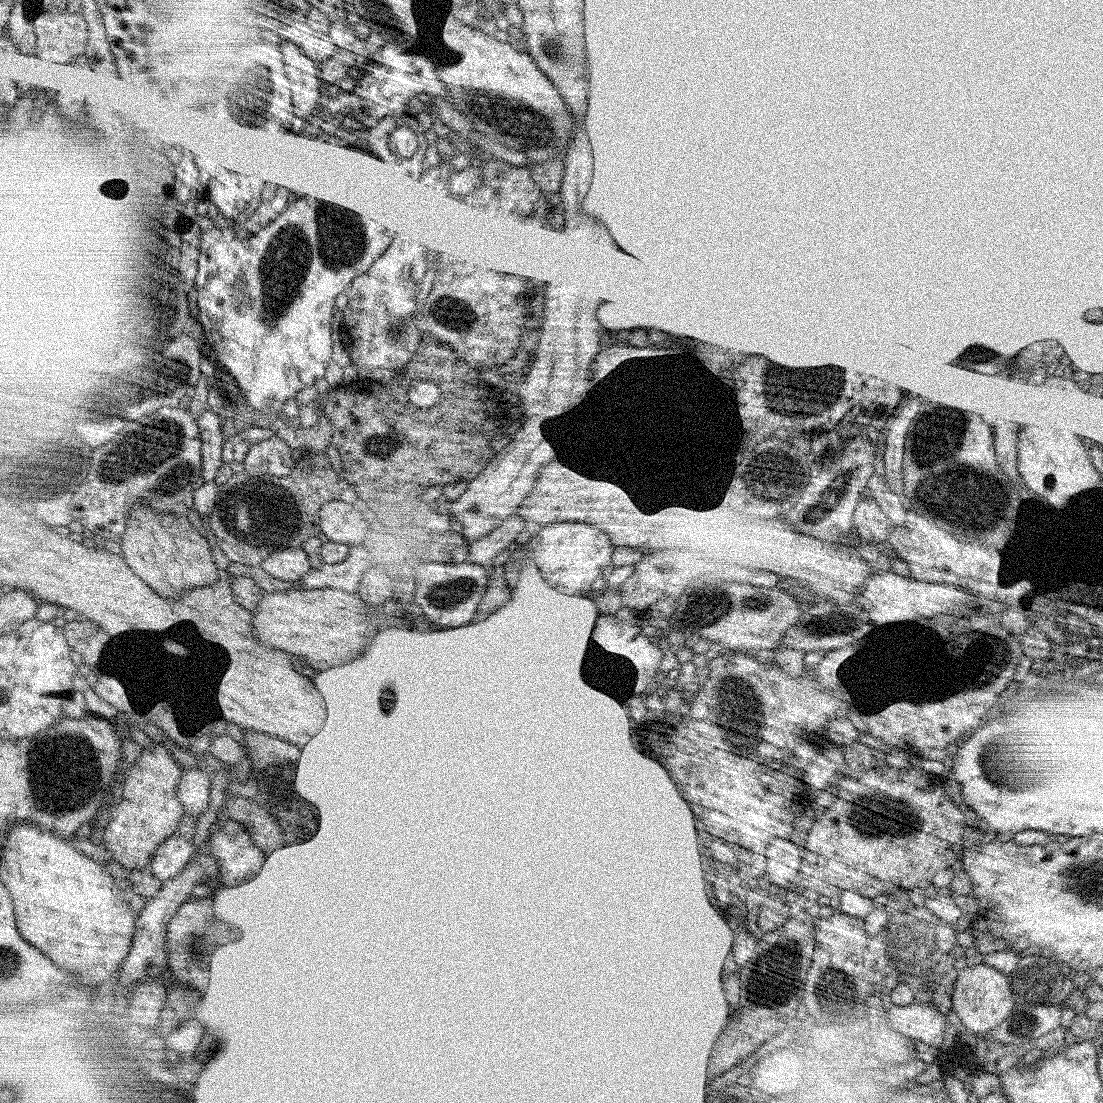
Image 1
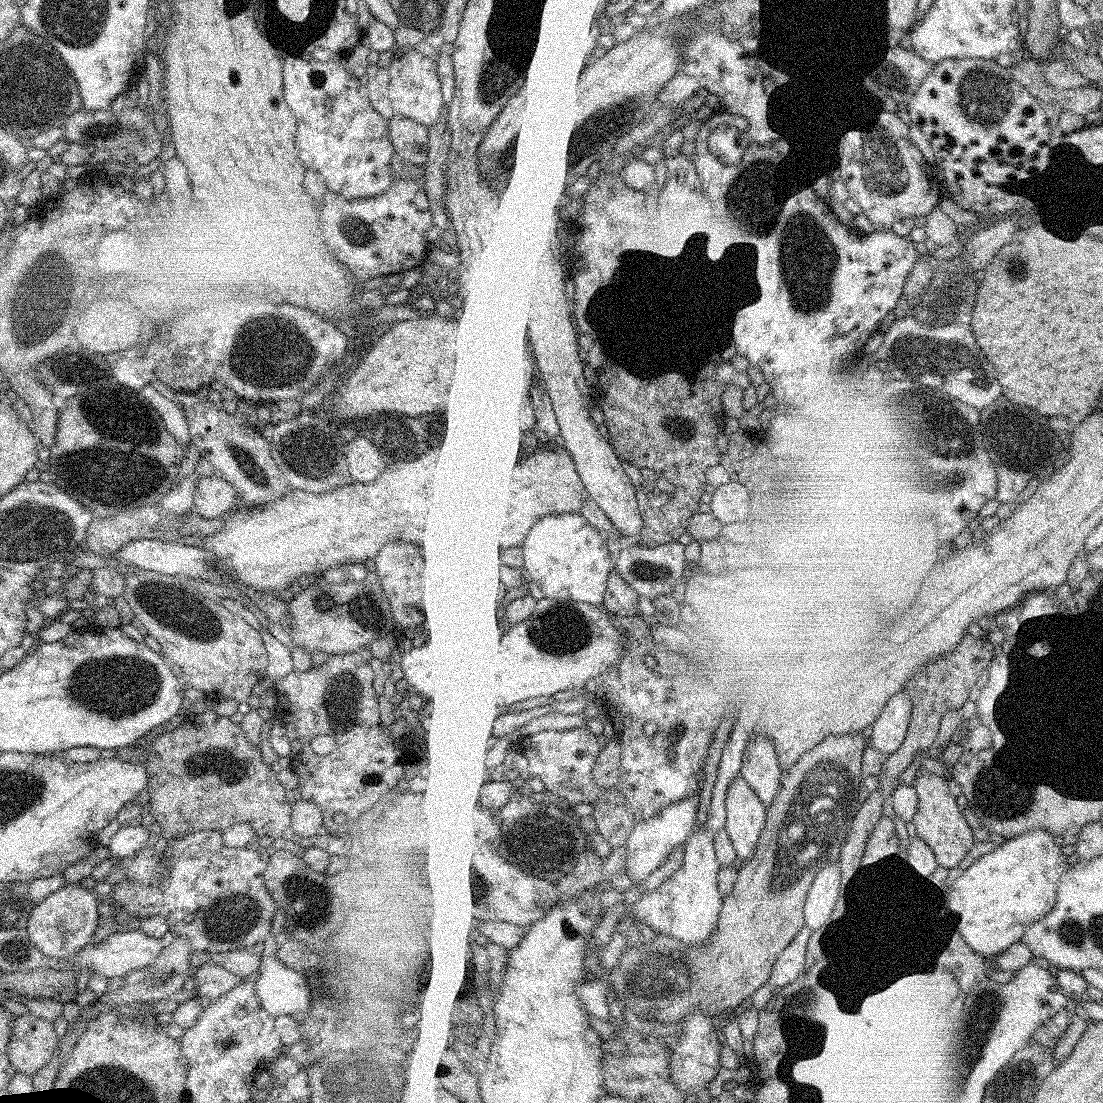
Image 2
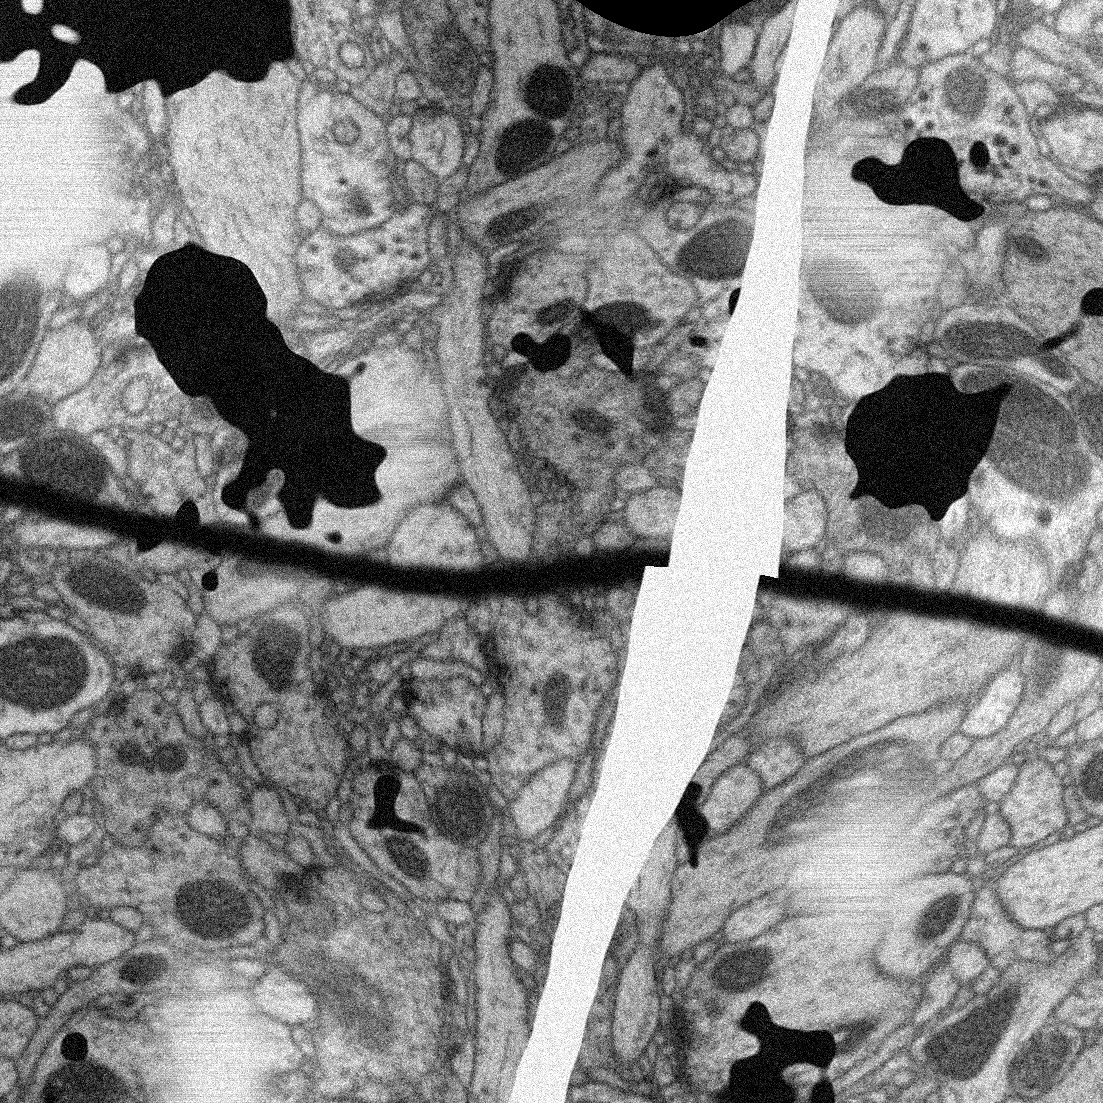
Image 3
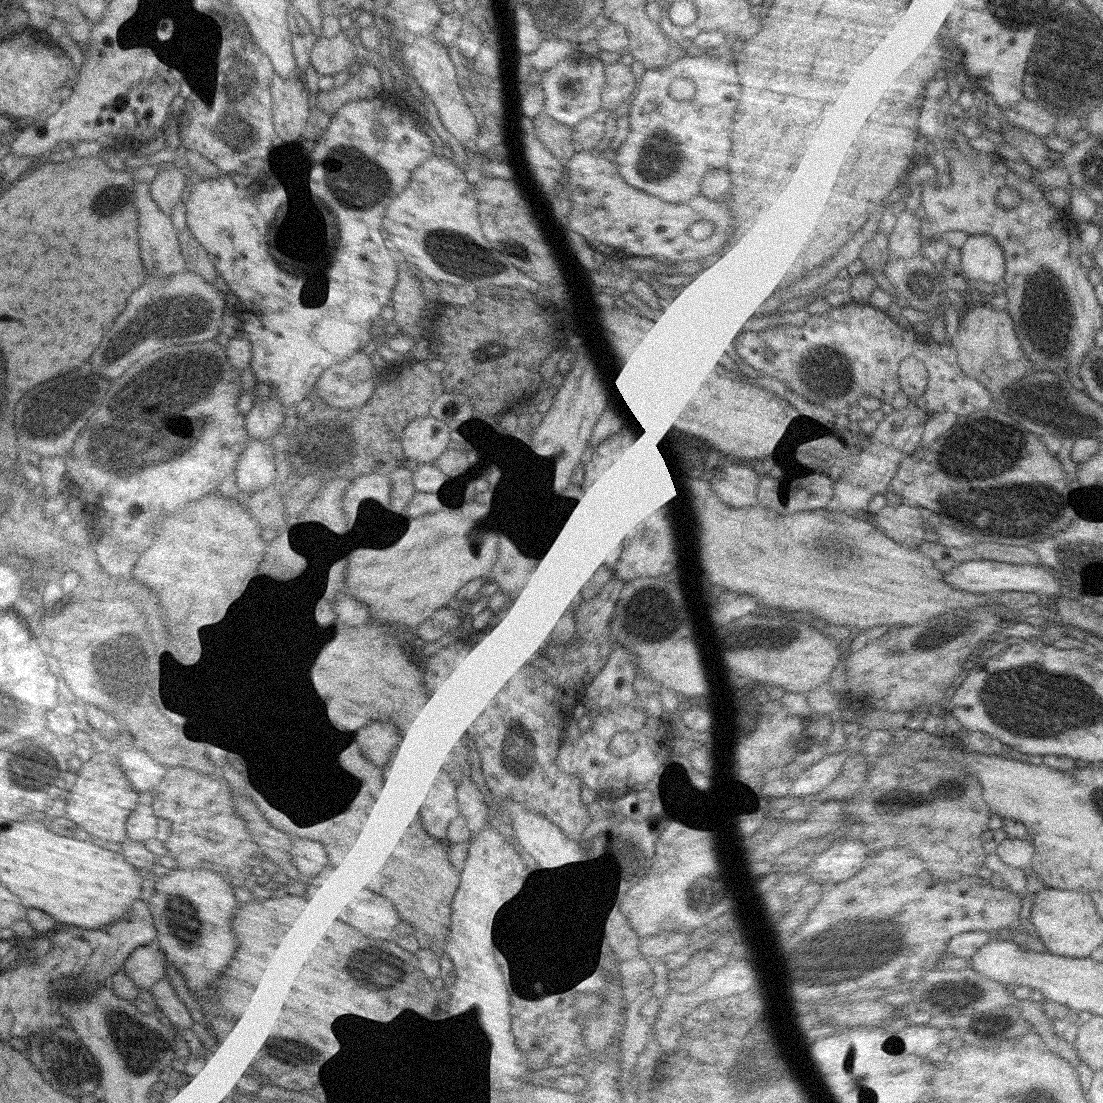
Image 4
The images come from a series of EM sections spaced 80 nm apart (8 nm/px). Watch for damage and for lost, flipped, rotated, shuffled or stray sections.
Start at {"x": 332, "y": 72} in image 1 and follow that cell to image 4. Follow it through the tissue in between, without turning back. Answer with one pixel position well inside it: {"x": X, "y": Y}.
{"x": 330, "y": 57}

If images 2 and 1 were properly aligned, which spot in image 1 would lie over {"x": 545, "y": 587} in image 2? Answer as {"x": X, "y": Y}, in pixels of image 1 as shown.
{"x": 582, "y": 588}

